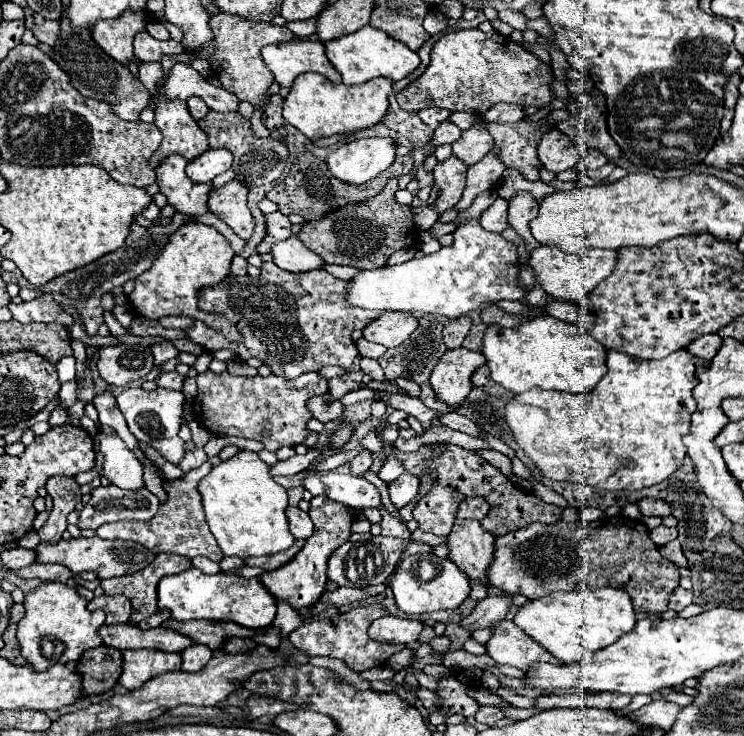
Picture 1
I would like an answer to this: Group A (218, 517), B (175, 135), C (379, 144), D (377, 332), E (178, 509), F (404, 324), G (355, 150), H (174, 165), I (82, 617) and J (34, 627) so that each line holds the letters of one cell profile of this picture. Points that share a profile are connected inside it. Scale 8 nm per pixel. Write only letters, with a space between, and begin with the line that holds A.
A
B
C G
D F
E
H
I J

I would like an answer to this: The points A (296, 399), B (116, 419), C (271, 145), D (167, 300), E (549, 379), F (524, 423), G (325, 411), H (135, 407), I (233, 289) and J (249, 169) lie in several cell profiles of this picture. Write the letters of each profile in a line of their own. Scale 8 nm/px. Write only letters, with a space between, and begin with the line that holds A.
A
B
C J
D
E
F
G
H
I

